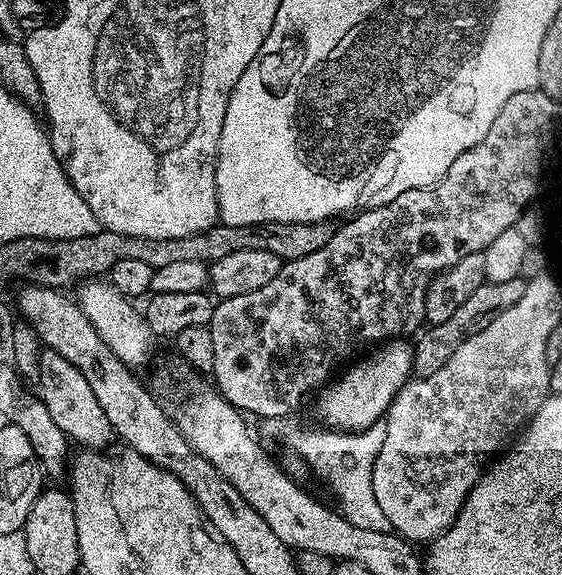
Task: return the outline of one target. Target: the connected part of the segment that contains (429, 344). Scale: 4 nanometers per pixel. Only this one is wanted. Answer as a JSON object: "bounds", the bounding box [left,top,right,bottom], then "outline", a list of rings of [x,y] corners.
{"bounds":[412,277,527,379],"outline":[[[521,277],[503,283],[485,282],[470,294],[468,301],[464,301],[464,305],[456,309],[456,313],[452,313],[452,317],[448,317],[448,321],[427,326],[427,331],[419,337],[418,344],[415,342],[412,347],[413,374],[419,379],[426,379],[436,373],[436,369],[443,367],[448,357],[452,357],[452,353],[456,353],[456,349],[460,349],[460,345],[468,341],[468,337],[476,337],[476,333],[480,333],[480,329],[488,329],[488,325],[492,325],[492,321],[500,313],[504,313],[504,309],[512,309],[512,305],[516,305],[516,301],[524,297],[526,284],[527,280]]]}

